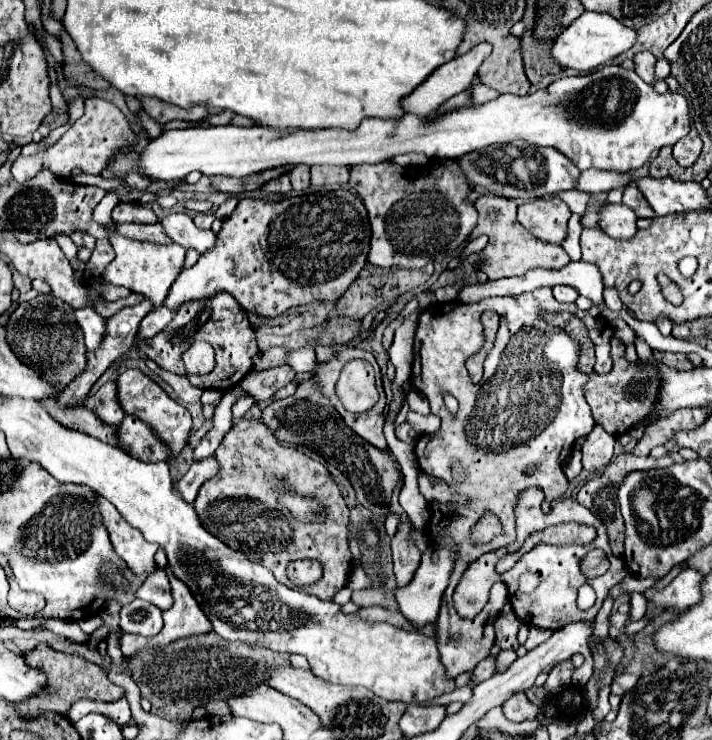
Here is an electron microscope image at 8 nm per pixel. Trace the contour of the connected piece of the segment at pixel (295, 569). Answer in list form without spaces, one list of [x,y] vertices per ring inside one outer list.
[[[294,560],[292,564],[288,564],[288,578],[296,586],[314,584],[316,580],[320,580],[320,576],[322,568],[320,564],[316,564],[316,560]]]

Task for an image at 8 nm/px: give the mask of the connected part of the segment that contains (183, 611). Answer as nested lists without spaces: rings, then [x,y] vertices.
[[[166,568],[170,574],[170,584],[172,584],[172,598],[174,604],[172,608],[164,610],[164,628],[160,630],[158,636],[154,636],[154,648],[164,648],[174,640],[188,638],[188,636],[198,636],[198,634],[208,634],[212,632],[212,624],[202,612],[202,608],[196,604],[192,598],[190,590],[184,586],[184,582],[176,580],[176,576]]]

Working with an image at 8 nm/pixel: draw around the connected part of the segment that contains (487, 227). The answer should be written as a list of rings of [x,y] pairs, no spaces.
[[[484,194],[474,202],[478,210],[478,224],[470,234],[470,240],[486,234],[488,246],[482,250],[480,270],[486,272],[490,280],[498,280],[502,276],[522,276],[532,268],[546,268],[546,270],[560,270],[564,268],[570,258],[564,250],[516,250],[516,202],[510,198],[502,198],[496,194]]]

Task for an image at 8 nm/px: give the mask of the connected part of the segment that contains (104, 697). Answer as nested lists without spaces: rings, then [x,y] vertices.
[[[38,644],[32,650],[28,650],[24,654],[24,658],[26,658],[26,662],[30,666],[36,666],[36,668],[40,668],[40,670],[46,672],[48,684],[52,684],[54,694],[38,696],[34,700],[16,704],[16,708],[22,714],[38,714],[40,710],[52,710],[52,712],[64,714],[70,708],[70,704],[76,702],[78,698],[92,698],[92,700],[102,700],[102,702],[114,702],[114,700],[120,700],[124,696],[124,688],[120,688],[114,682],[110,682],[108,676],[106,676],[106,672],[100,666],[96,666],[96,664],[92,664],[92,662],[80,658],[80,656],[70,656],[70,654],[54,652],[46,644]]]

